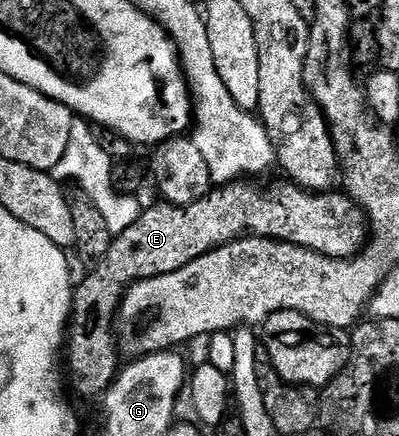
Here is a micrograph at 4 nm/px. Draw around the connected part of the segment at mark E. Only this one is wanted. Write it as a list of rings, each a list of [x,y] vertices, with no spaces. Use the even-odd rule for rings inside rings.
[[[237,181],[227,185],[217,186],[215,189],[209,191],[206,197],[202,197],[202,201],[194,201],[194,205],[186,205],[185,207],[175,207],[173,203],[165,203],[163,201],[157,202],[157,207],[141,210],[138,221],[134,221],[134,225],[130,225],[130,229],[126,229],[122,234],[115,236],[108,250],[108,255],[102,257],[99,265],[91,268],[87,272],[88,276],[84,280],[77,282],[74,287],[74,322],[69,326],[66,332],[66,367],[72,370],[72,379],[70,375],[70,383],[76,386],[76,391],[84,399],[92,399],[103,396],[104,392],[111,387],[113,381],[116,380],[118,372],[121,370],[122,360],[121,352],[118,350],[118,339],[114,334],[114,316],[120,310],[120,302],[124,300],[124,295],[134,286],[135,283],[141,283],[144,279],[150,277],[162,277],[166,273],[174,273],[178,269],[182,269],[182,265],[190,265],[190,261],[198,261],[198,257],[202,257],[206,253],[210,253],[214,249],[218,249],[227,243],[233,243],[235,239],[242,239],[245,237],[255,237],[257,239],[277,239],[280,243],[293,243],[296,247],[302,249],[310,249],[314,253],[324,255],[328,259],[355,259],[361,251],[364,250],[369,238],[370,228],[368,225],[368,216],[364,214],[364,210],[351,199],[346,193],[317,193],[315,191],[306,191],[303,187],[296,186],[291,181],[283,181],[277,187],[272,187],[268,191],[268,195],[263,195],[256,187],[251,187],[251,182]]]

